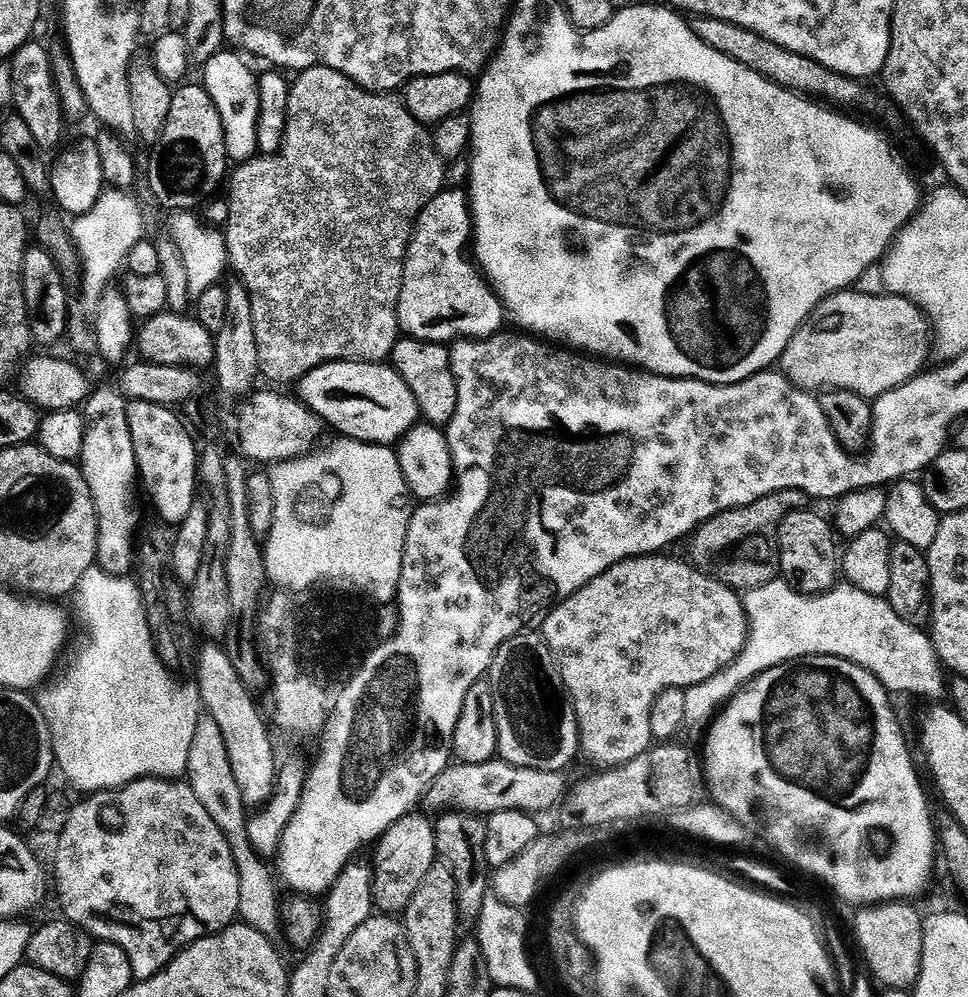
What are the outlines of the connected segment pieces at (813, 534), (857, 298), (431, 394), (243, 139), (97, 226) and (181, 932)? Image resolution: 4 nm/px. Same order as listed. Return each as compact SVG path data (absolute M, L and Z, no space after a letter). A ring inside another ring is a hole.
M797 510L791 512L780 523L778 529L778 547L780 549L780 572L799 591L805 594L819 594L827 592L838 580L838 568L832 563L837 563L838 548L834 528L813 510Z
M845 290L828 296L794 334L782 357L782 371L792 383L805 390L845 388L859 396L875 398L913 380L927 365L924 363L928 360L930 320L924 309L904 296L871 296L856 291Z
M401 338L396 341L390 357L391 367L410 386L410 394L420 407L421 417L429 424L447 426L458 410L458 386L456 375L452 372L452 354L445 345L435 344L429 340Z
M222 50L218 54L214 54L214 58L210 58L210 62L203 65L202 68L202 72L204 72L202 86L210 94L214 106L218 106L218 114L222 118L222 130L226 134L226 150L228 155L235 159L237 156L237 161L240 162L253 159L257 155L259 146L258 114L260 113L260 82L257 73L255 71L252 73L252 68L247 62L249 63L239 51Z
M107 189L94 204L94 209L75 217L70 235L81 258L80 296L71 301L68 313L68 343L80 354L94 354L98 349L94 328L101 314L106 291L111 289L113 278L125 265L130 250L145 239L144 214L132 194L121 189Z
M145 778L117 788L111 792L97 792L84 798L84 801L73 807L70 822L62 830L56 844L56 876L54 872L54 892L60 895L60 908L63 919L77 924L93 941L122 946L126 958L130 958L132 975L137 981L149 980L157 976L168 963L184 951L188 945L203 936L215 936L239 917L239 872L236 869L234 854L230 842L224 836L217 822L210 818L202 802L198 800L188 782L180 778Z

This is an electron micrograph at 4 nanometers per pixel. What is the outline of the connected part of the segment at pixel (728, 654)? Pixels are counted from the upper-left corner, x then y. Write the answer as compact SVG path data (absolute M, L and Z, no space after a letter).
M653 554L633 556L631 560L618 562L610 570L598 574L598 578L594 578L577 592L563 597L545 618L542 631L544 631L543 643L550 646L550 650L560 663L562 678L566 682L569 694L572 695L580 719L580 747L583 755L585 757L588 755L590 759L597 760L600 764L604 763L604 766L619 766L638 758L638 754L653 747L654 741L650 734L650 710L654 710L654 702L658 694L662 694L665 688L685 690L693 688L696 684L706 682L706 678L714 678L714 674L718 674L726 665L734 662L734 658L740 653L748 637L748 615L744 612L744 601L737 589L728 588L722 582L718 582L715 575L699 572L691 563L684 561L683 564L680 560L671 560L668 554Z

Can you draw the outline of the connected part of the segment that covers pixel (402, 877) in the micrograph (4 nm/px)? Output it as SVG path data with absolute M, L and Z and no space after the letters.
M409 814L398 818L390 830L386 830L375 847L376 864L372 874L374 904L381 913L400 914L410 906L410 898L422 886L422 878L430 874L430 866L437 863L436 830L431 819Z

